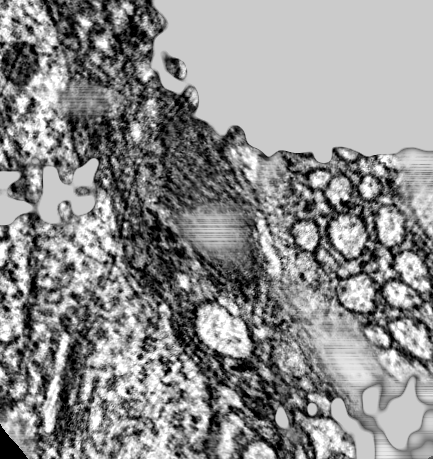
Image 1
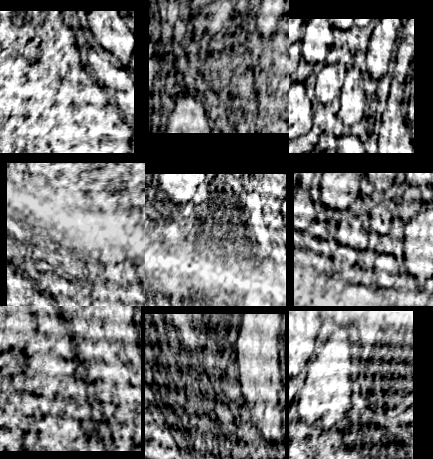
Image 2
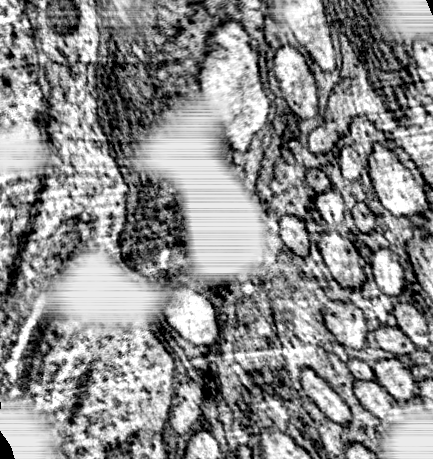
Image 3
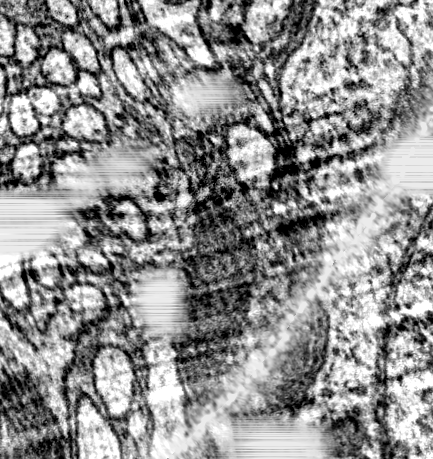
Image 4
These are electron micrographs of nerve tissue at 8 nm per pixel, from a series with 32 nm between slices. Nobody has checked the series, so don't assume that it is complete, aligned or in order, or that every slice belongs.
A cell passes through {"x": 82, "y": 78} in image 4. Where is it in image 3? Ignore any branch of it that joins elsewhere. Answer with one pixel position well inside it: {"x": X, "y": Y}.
{"x": 358, "y": 368}

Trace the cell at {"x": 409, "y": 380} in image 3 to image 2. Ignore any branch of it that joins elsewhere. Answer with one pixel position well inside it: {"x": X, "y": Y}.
{"x": 318, "y": 40}

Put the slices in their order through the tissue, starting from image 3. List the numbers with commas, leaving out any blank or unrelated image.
3, 2, 1, 4

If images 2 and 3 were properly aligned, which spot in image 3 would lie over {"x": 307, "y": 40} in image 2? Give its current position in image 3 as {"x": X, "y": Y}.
{"x": 383, "y": 378}

